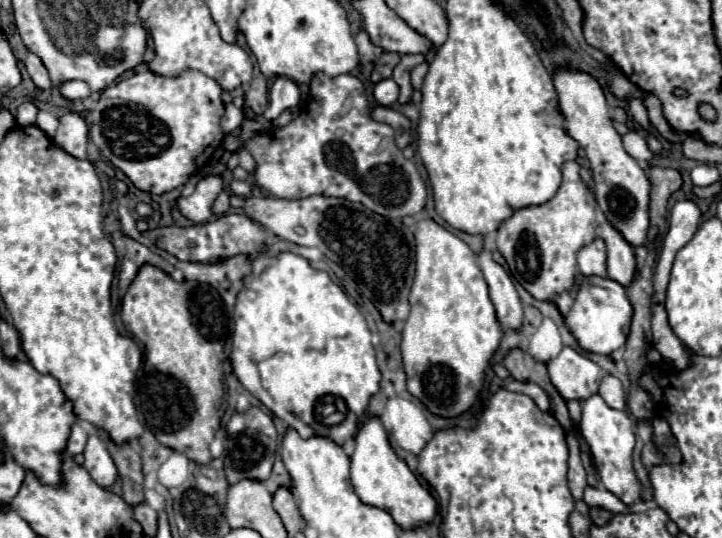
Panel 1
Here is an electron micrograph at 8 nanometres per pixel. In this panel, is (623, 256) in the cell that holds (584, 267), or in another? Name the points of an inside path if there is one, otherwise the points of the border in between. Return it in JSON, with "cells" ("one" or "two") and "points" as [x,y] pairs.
{"cells":"two","points":[[598,234],[603,238],[603,241],[605,241],[606,245],[606,268],[608,276]]}

